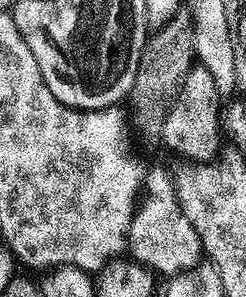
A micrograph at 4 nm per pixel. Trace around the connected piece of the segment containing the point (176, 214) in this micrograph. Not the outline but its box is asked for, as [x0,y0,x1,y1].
[128,168,203,275]

